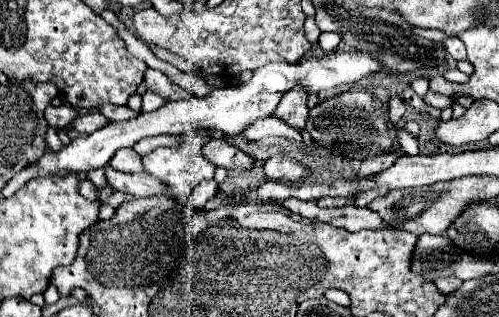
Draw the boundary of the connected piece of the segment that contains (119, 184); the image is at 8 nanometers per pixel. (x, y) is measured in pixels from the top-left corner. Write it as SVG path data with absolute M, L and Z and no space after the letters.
M105 166L105 176L107 176L107 182L115 190L131 194L131 196L159 196L159 194L167 196L163 182L159 182L157 178L145 172L143 174L119 174L115 168Z

